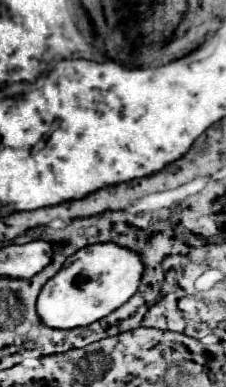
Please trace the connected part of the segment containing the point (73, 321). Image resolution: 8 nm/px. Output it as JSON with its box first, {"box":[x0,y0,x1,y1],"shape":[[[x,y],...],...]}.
{"box":[38,243,144,329],"shape":[[[96,243],[80,249],[66,259],[64,267],[52,277],[38,295],[38,315],[44,325],[54,329],[74,329],[90,325],[124,305],[140,287],[144,261],[138,251],[116,243]]]}

